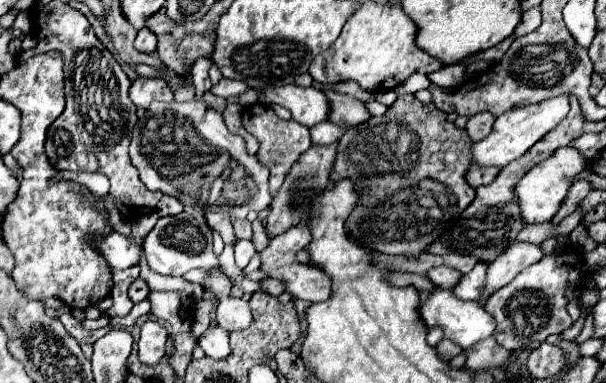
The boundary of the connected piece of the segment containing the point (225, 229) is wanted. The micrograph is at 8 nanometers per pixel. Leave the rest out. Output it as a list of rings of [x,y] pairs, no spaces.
[[[208,211],[206,213],[206,219],[208,219],[208,225],[222,235],[222,239],[224,239],[226,245],[236,245],[238,239],[234,235],[232,221],[230,221],[230,215],[228,213],[212,213],[212,211]]]

